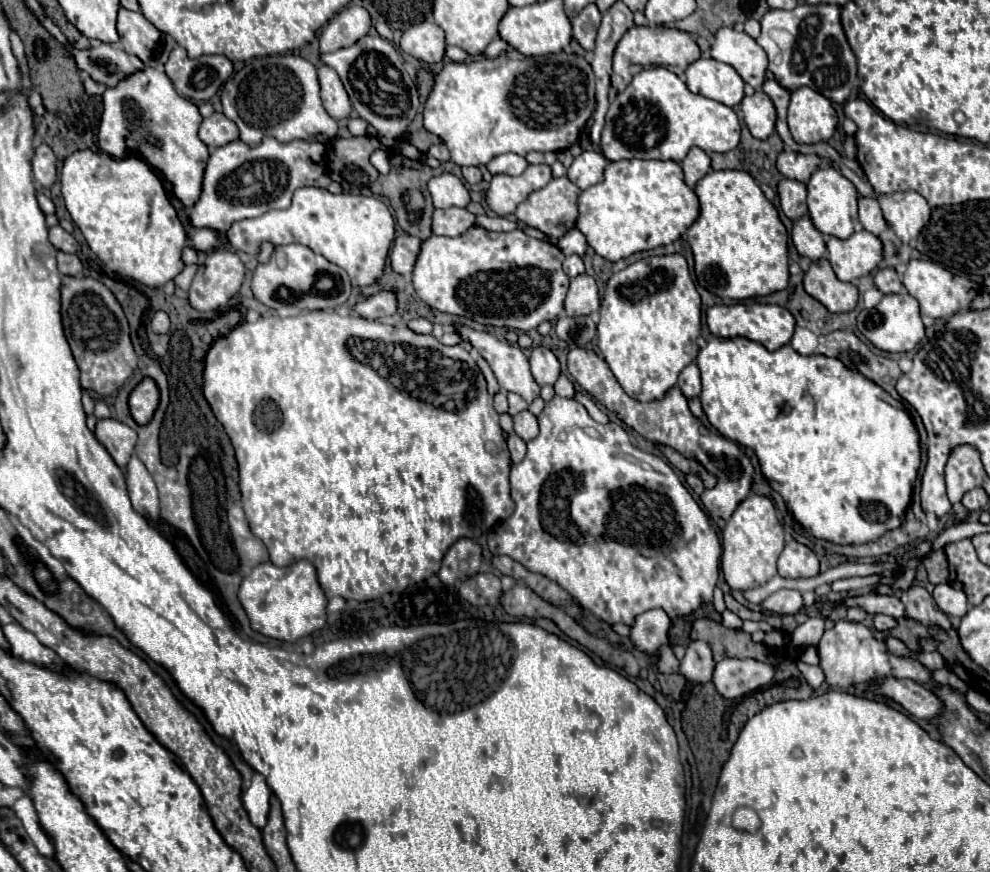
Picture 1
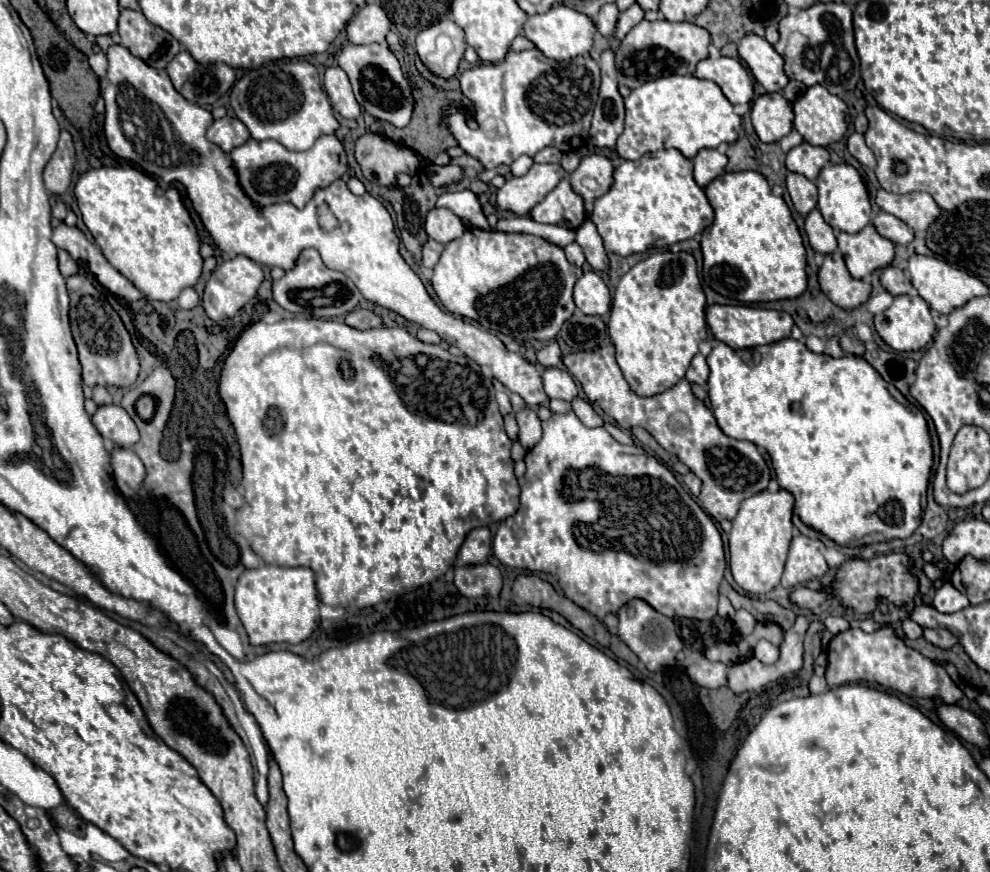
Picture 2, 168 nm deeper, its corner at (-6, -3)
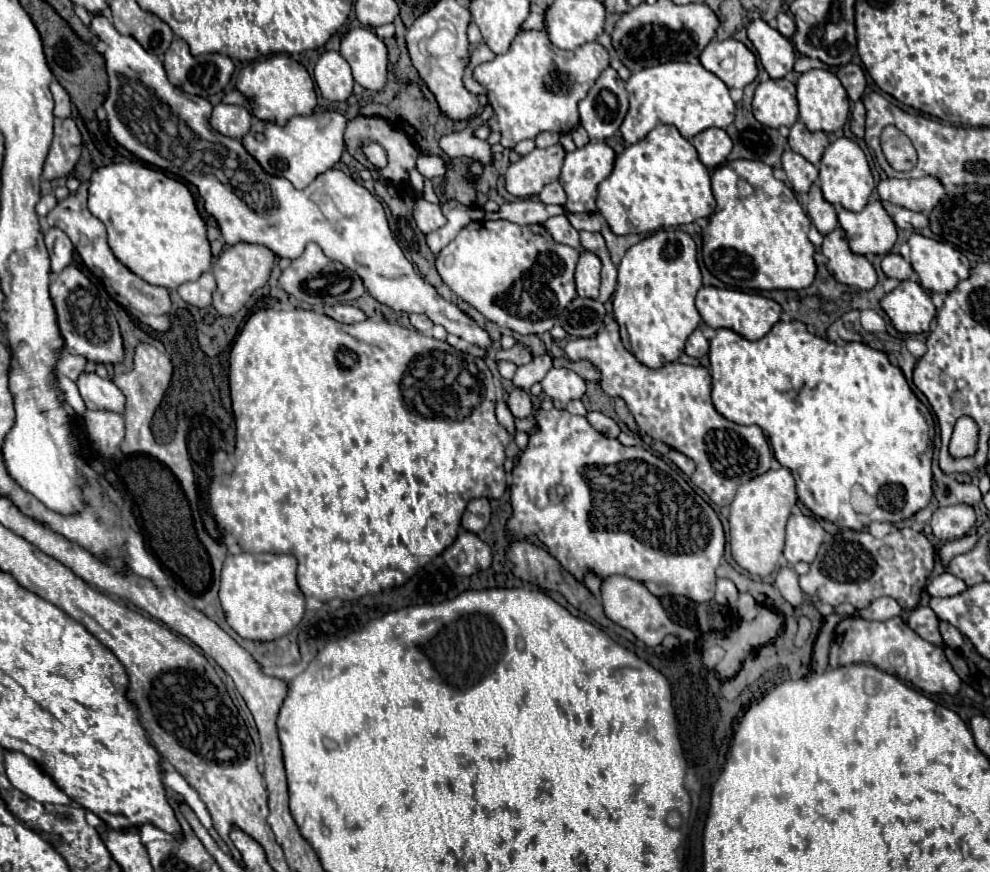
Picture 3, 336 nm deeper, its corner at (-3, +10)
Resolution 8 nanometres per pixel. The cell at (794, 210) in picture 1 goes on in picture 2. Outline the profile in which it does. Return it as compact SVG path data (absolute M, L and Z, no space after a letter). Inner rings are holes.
M788 173L786 187L788 187L788 193L790 193L792 205L800 215L808 215L816 207L816 201L818 201L816 185L812 181L808 181L804 175Z

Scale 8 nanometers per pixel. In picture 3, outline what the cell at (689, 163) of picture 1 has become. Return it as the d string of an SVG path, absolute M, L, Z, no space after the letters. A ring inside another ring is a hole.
M707 128L707 130L699 132L697 136L693 136L691 144L697 148L699 160L709 170L721 166L733 148L733 142L723 128Z

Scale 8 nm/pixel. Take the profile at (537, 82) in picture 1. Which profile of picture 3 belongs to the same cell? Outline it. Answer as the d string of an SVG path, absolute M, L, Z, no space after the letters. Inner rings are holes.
M529 30L515 38L509 52L477 66L473 76L487 88L487 100L493 106L491 130L501 132L501 144L505 148L513 148L517 142L535 138L545 130L567 134L577 128L577 102L585 98L607 66L609 52L599 42L589 42L569 52L553 46L545 30Z

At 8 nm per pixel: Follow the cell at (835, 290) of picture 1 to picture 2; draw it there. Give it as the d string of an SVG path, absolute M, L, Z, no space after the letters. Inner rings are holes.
M834 251L824 257L822 267L818 269L818 283L822 293L838 307L850 311L866 303L872 287L864 281L852 279L840 251Z

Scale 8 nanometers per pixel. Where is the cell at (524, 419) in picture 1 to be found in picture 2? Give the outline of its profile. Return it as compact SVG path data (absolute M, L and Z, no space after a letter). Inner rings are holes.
M530 407L518 411L516 421L518 421L518 427L520 427L518 441L522 443L522 447L526 451L530 451L542 439L542 423L540 423L536 411L530 409Z

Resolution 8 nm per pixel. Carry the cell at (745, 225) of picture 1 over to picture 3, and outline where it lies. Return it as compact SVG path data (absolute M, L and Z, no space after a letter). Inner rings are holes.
M731 160L711 172L711 184L717 210L703 228L703 262L707 270L735 290L801 290L811 286L817 274L815 246L807 238L811 220L793 190L773 176L773 168L757 160Z

